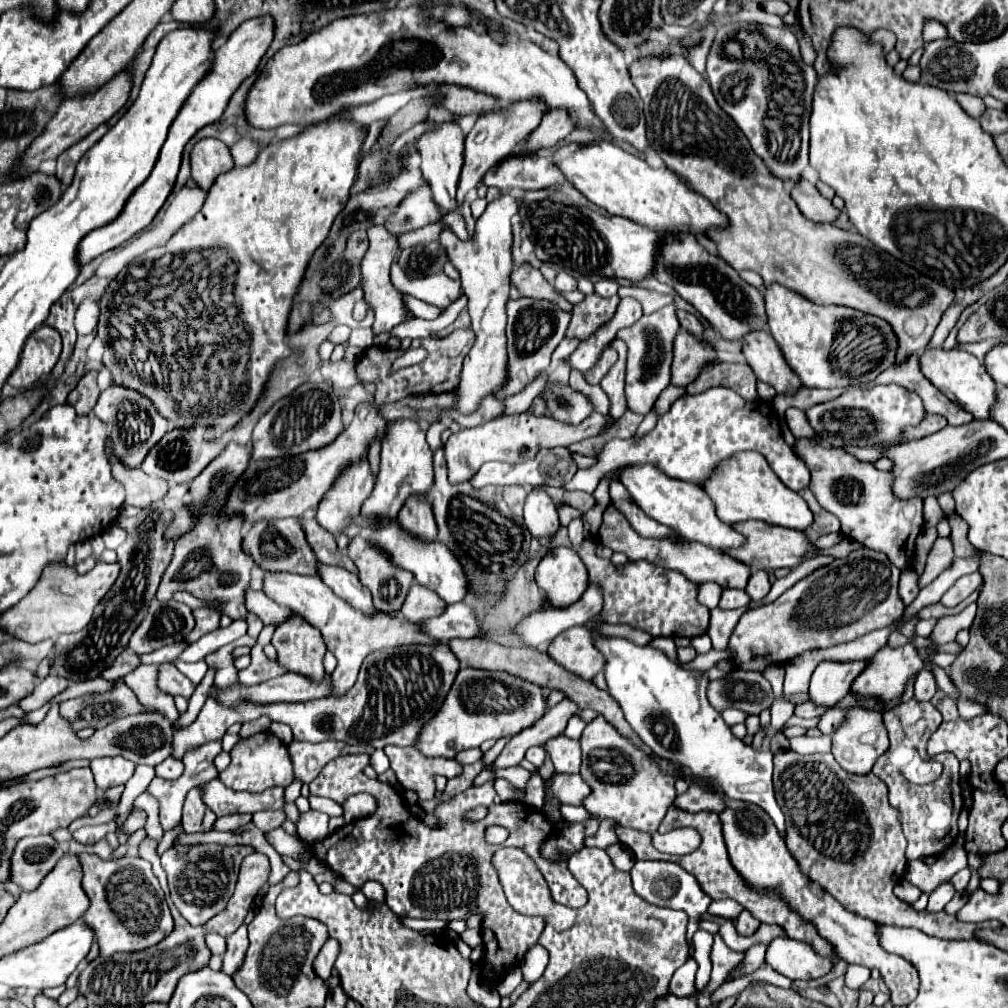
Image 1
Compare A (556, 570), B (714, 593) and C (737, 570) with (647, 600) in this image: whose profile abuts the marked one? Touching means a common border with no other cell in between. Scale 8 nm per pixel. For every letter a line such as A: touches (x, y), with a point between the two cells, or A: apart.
A: touches (583, 563)
B: touches (698, 601)
C: touches (666, 568)

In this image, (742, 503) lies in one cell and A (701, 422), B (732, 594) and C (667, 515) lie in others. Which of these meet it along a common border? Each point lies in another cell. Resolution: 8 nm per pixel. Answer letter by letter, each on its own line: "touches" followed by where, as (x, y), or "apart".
A: touches (767, 463)
B: apart
C: touches (715, 508)

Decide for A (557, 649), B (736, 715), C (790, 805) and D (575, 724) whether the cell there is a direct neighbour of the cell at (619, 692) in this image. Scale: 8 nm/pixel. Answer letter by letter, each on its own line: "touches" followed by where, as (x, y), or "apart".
A: touches (601, 652)
B: touches (724, 721)
C: touches (775, 796)
D: apart

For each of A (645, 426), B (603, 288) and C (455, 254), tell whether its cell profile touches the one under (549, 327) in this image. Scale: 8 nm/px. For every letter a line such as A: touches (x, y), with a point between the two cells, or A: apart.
A: apart
B: apart
C: touches (506, 348)

